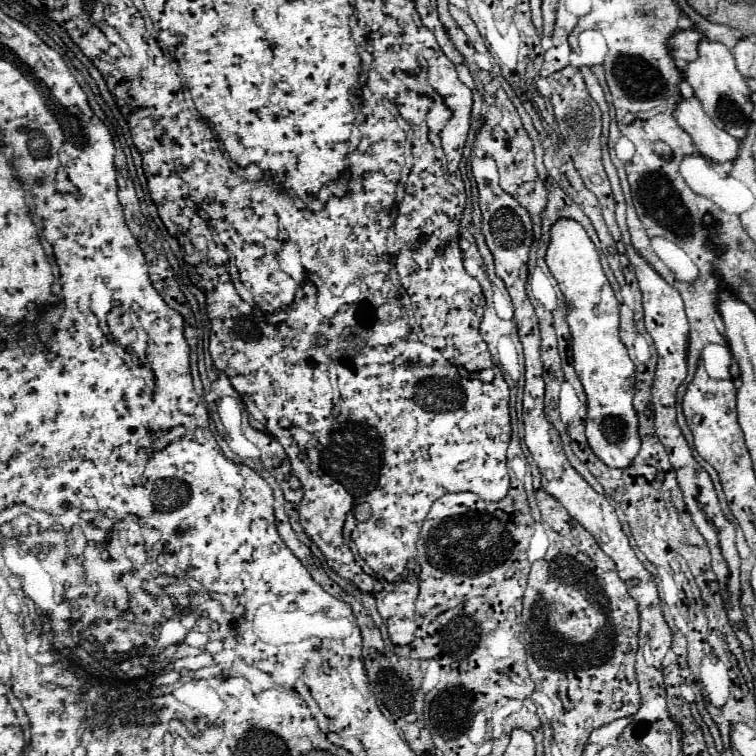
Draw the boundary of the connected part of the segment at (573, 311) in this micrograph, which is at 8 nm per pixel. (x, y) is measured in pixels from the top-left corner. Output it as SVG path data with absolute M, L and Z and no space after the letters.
M559 219L551 229L551 243L547 249L547 265L558 283L560 291L565 295L567 303L567 324L573 337L573 365L583 383L587 393L587 441L593 453L607 465L607 467L629 467L635 455L641 449L639 439L639 419L637 411L633 409L633 395L635 395L635 365L629 359L627 347L621 343L619 337L619 301L613 295L613 289L603 273L599 253L585 233L583 225L573 219Z

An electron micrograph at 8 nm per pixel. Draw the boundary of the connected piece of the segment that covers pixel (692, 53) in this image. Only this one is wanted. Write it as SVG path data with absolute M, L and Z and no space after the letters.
M695 29L675 33L675 35L669 39L671 55L673 55L675 59L695 61L695 59L699 57L699 53L697 53L697 45L699 45L701 37L703 37L703 35L701 35L699 31L695 31Z

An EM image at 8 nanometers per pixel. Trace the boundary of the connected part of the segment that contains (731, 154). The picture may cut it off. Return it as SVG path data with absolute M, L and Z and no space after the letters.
M681 99L675 109L677 123L691 135L699 153L715 163L735 161L739 155L739 141L715 127L711 117L703 111L701 103L693 99Z

